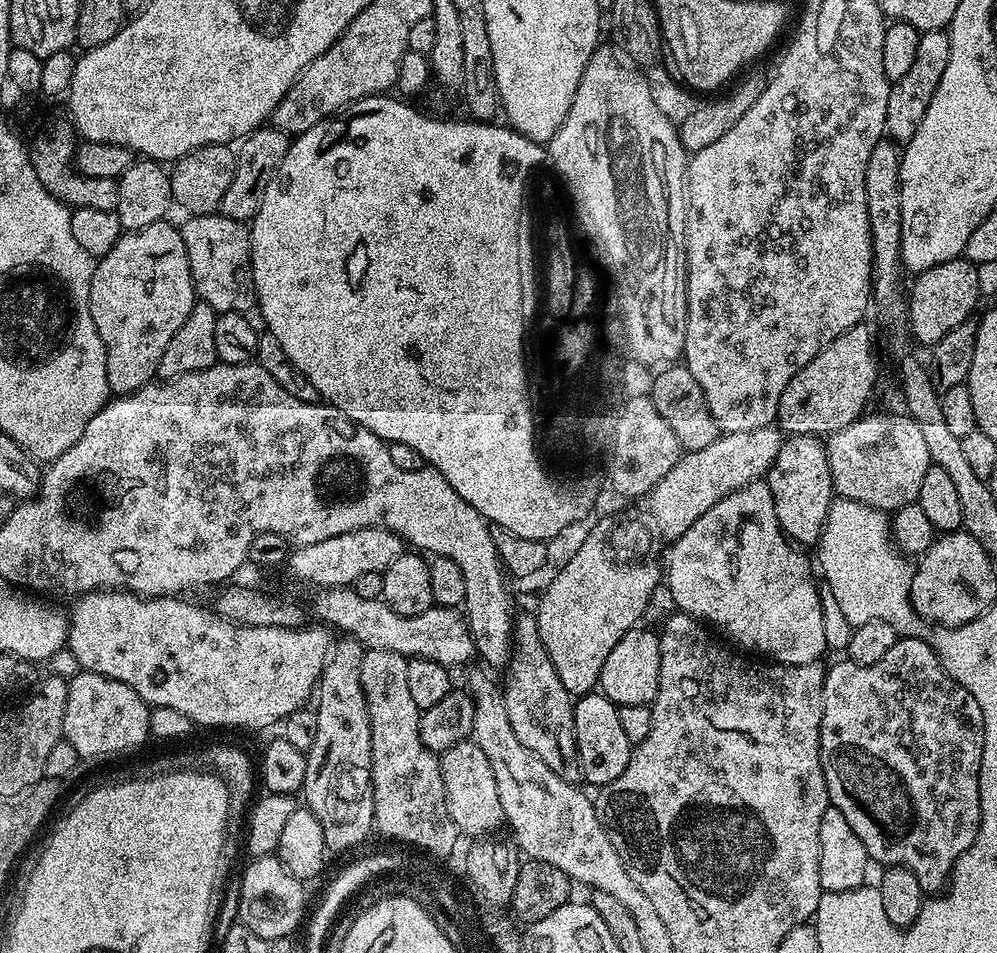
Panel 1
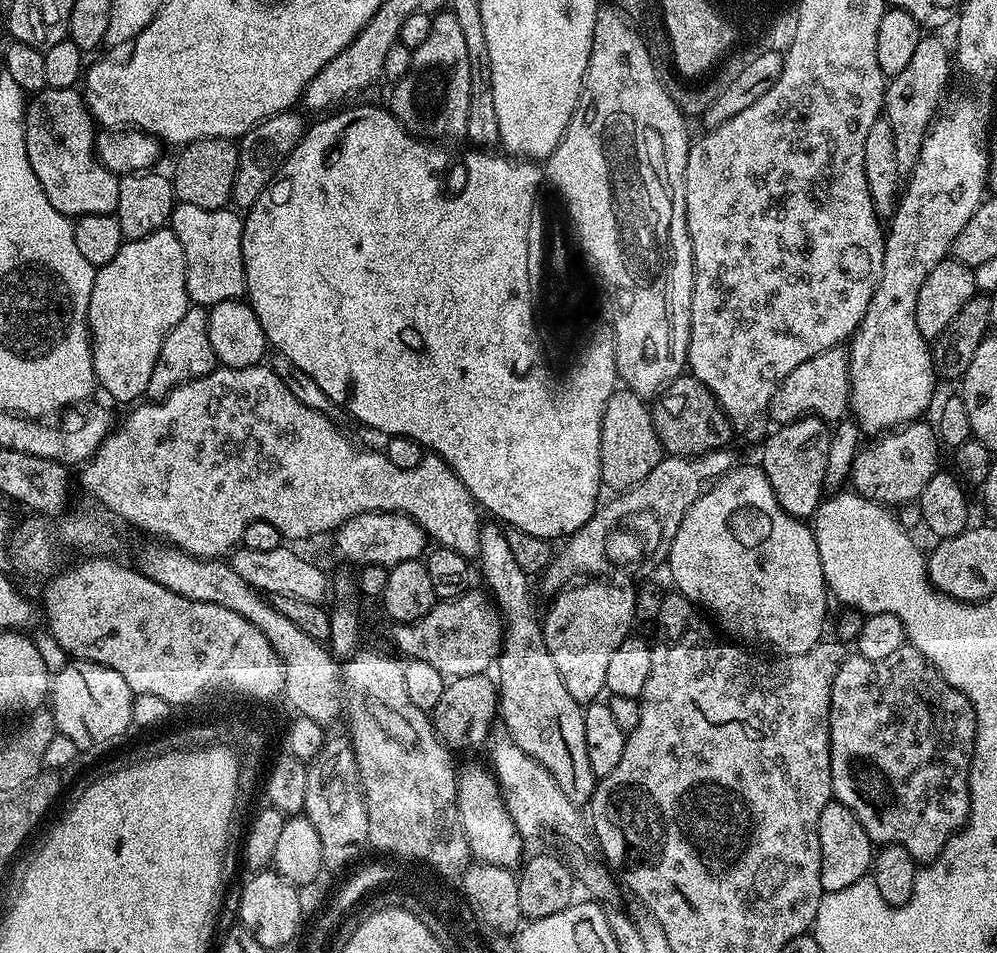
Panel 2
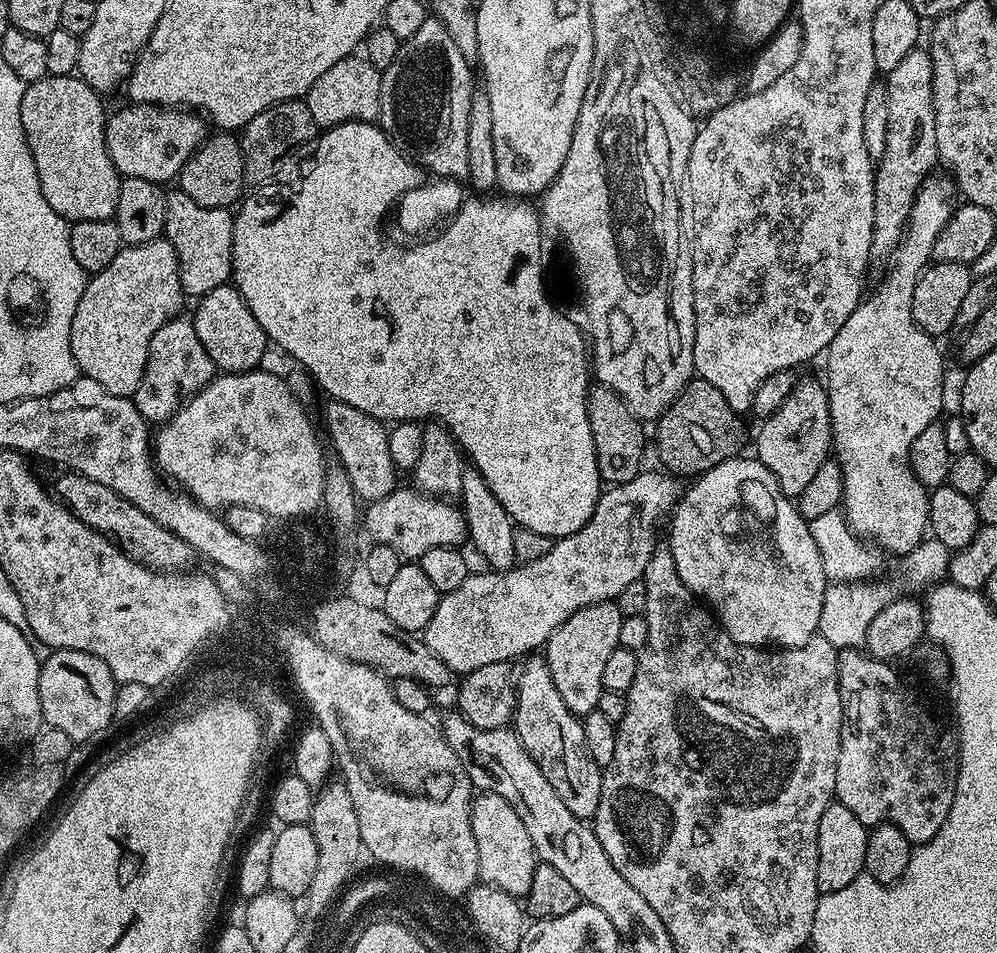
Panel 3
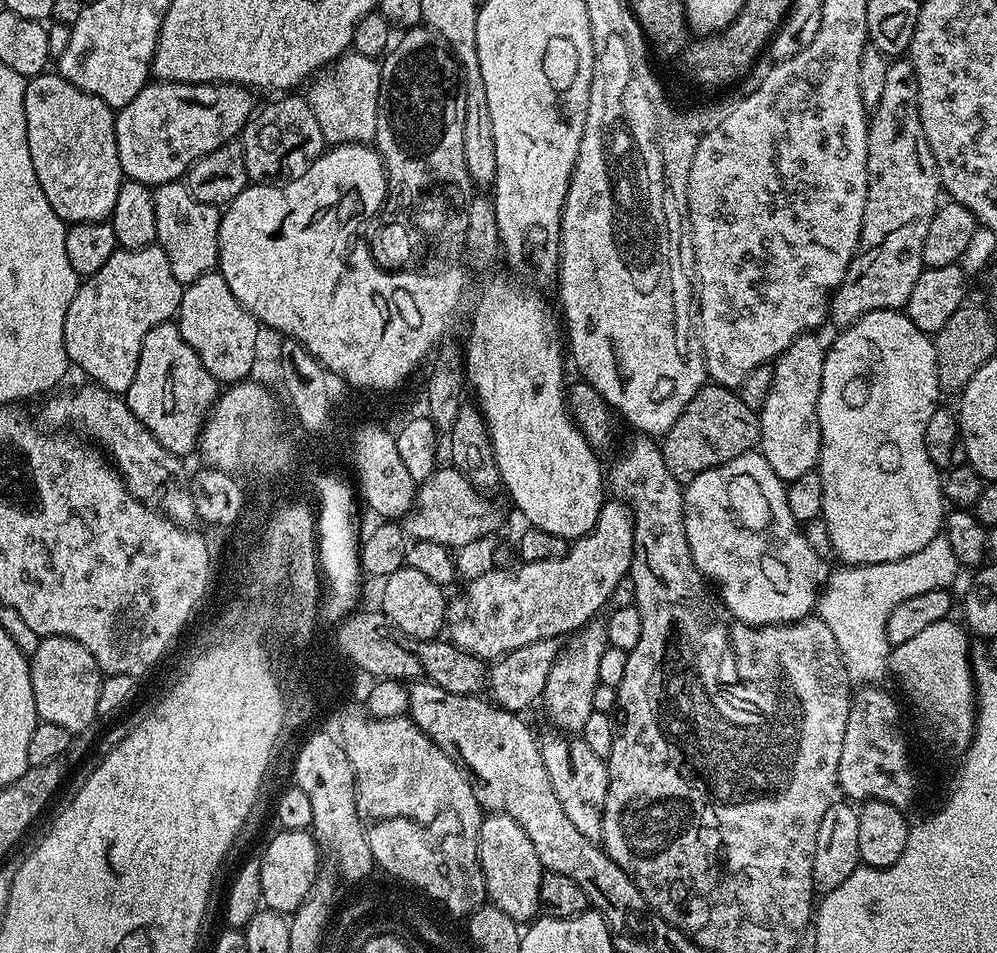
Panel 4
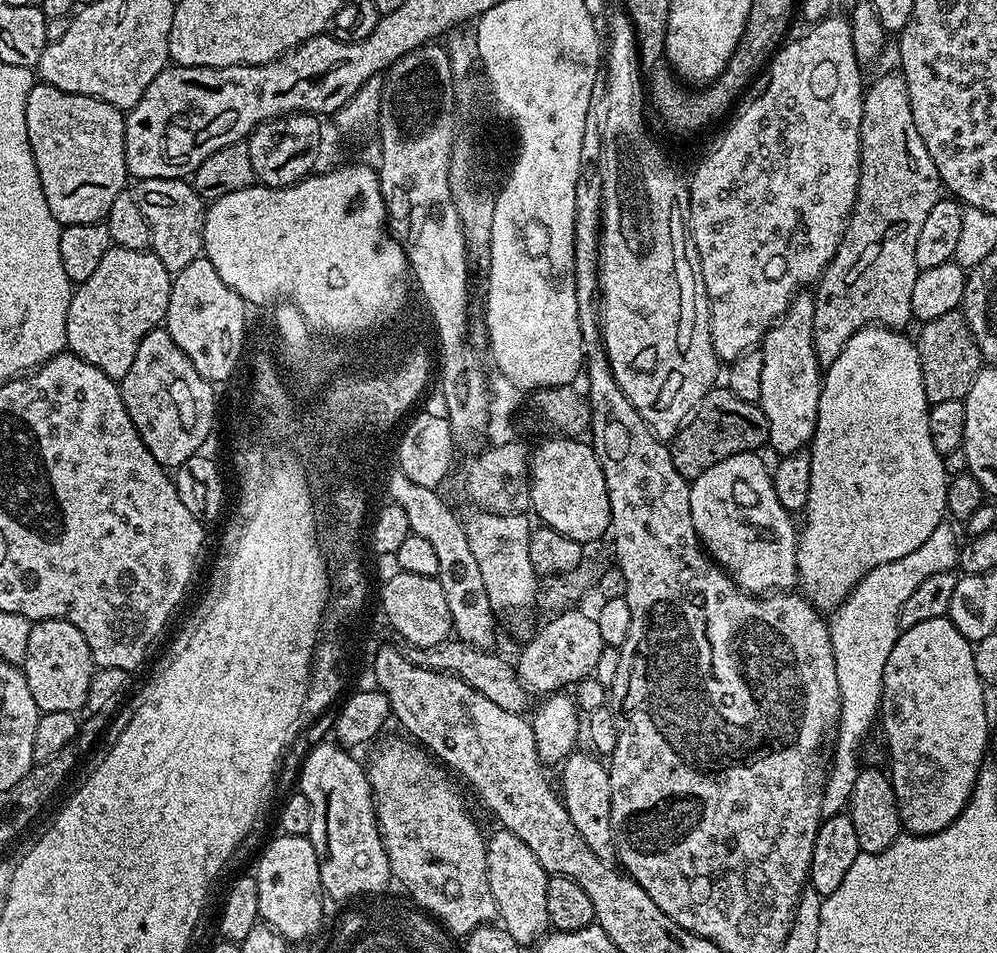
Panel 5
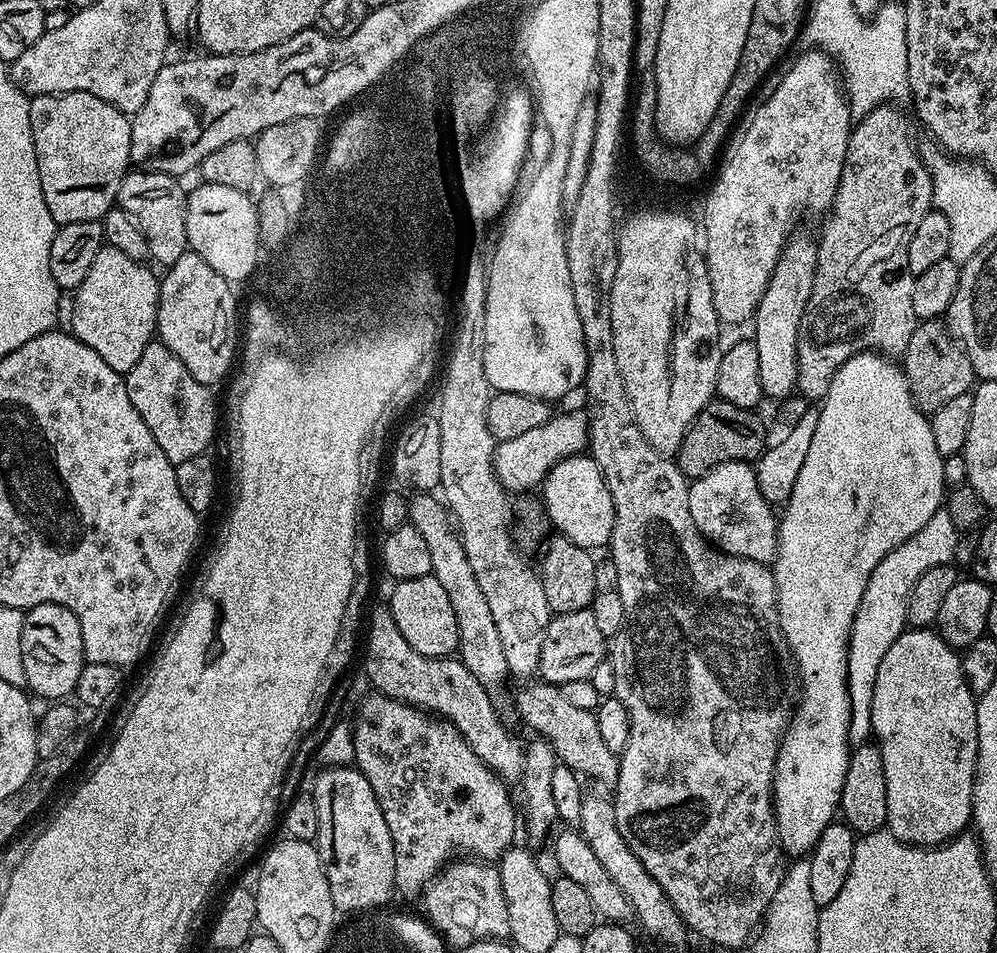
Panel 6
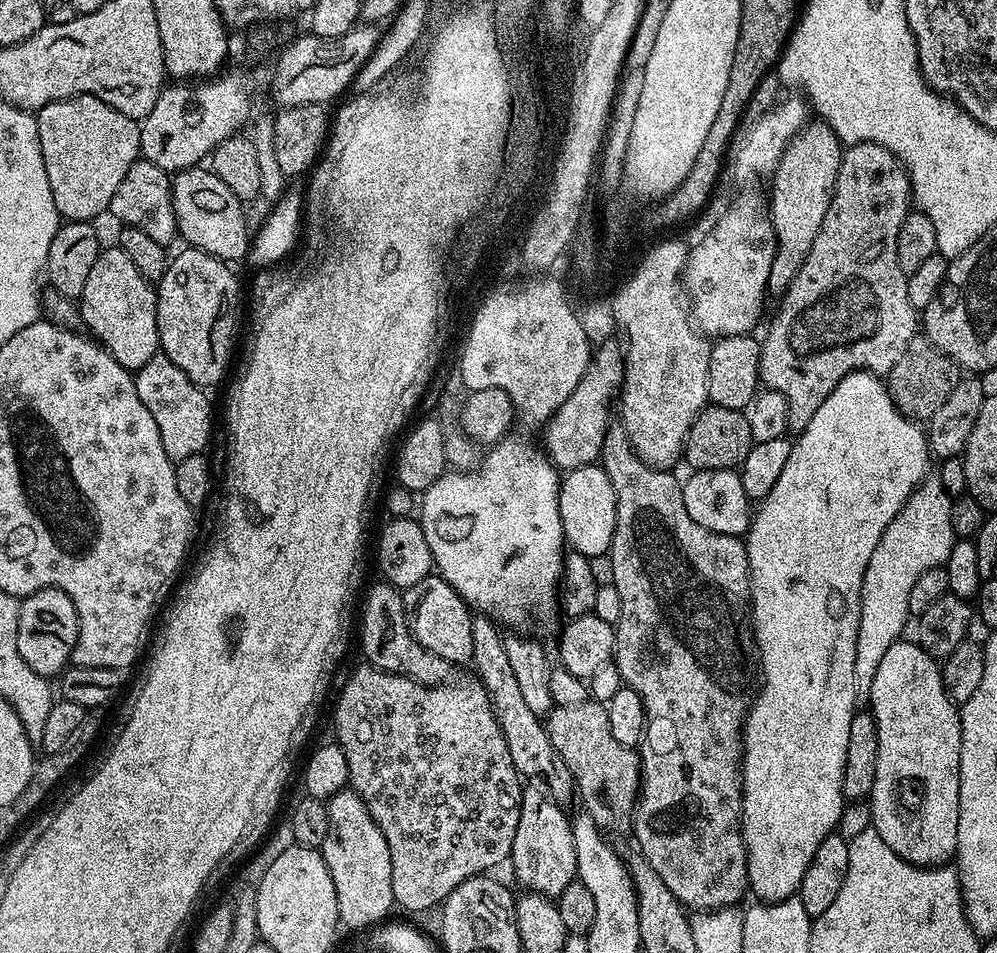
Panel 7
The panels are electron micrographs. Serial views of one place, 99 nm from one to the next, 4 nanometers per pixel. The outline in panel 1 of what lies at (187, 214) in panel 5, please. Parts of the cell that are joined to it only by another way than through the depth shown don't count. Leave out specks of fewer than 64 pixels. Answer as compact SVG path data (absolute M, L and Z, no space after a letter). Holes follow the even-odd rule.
M213 214L210 216L189 215L185 224L179 225L182 242L186 242L186 258L190 262L190 274L196 287L196 295L206 301L218 314L238 312L248 314L257 307L256 287L252 281L252 237L241 221Z

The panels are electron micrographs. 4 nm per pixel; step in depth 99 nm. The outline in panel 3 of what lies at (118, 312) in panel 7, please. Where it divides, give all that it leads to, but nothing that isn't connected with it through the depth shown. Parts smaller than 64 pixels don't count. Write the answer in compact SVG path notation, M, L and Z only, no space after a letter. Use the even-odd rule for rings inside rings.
M167 238L151 240L145 244L129 244L121 247L120 253L114 258L114 262L110 262L110 266L106 266L106 270L95 273L85 283L82 298L78 298L78 310L74 310L74 322L70 328L70 350L74 354L74 362L77 369L83 375L89 376L94 382L98 382L98 386L102 386L105 390L110 390L110 394L118 394L119 396L135 397L138 390L138 382L142 382L142 370L146 370L146 358L150 354L150 338L154 338L154 334L158 334L167 320L173 320L181 311L180 303L185 303L186 297L182 286L180 285L180 263L176 257L176 251L172 243Z

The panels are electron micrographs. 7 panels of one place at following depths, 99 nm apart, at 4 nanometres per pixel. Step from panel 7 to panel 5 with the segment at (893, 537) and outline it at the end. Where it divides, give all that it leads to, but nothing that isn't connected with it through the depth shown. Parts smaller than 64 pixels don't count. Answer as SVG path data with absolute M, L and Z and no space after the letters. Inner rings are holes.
M945 522L913 550L906 558L886 562L870 574L866 574L854 586L839 608L831 613L828 633L832 639L834 670L838 670L838 694L840 695L840 718L834 725L836 749L832 752L832 769L827 769L822 780L820 794L821 817L839 816L847 809L850 794L854 794L854 781L862 767L860 747L878 720L882 698L882 670L886 670L886 658L894 650L894 642L901 634L900 615L910 594L930 574L953 571L960 558L961 545L956 544L956 532L951 523Z

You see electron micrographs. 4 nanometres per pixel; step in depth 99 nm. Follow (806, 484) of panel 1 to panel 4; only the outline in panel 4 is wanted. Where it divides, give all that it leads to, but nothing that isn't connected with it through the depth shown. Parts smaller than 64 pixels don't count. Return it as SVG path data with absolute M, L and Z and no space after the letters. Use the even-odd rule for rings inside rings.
M816 334L799 336L787 350L776 357L772 364L772 381L766 394L766 402L758 409L760 418L760 455L770 462L770 470L785 482L797 480L813 471L820 463L820 423L818 422L818 394L822 390L822 366L824 365L825 345L820 345Z

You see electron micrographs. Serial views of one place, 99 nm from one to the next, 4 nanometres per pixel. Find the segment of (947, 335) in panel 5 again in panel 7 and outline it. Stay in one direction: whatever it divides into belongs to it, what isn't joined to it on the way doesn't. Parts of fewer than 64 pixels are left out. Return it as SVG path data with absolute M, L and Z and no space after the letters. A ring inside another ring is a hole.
M923 334L912 339L906 354L902 354L902 358L898 358L896 365L886 373L888 393L896 408L908 419L917 422L931 420L932 415L942 407L942 402L950 398L950 393L961 378L962 372L957 364L934 347Z

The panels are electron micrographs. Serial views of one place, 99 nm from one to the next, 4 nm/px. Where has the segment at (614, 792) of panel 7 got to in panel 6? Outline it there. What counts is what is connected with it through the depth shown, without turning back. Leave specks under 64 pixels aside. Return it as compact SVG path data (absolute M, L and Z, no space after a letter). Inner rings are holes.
M528 682L520 693L515 693L514 704L518 716L533 728L537 737L546 739L554 750L557 761L563 767L574 770L581 778L589 776L600 784L615 785L620 769L617 753L612 752L602 742L602 734L598 731L598 722L593 710L581 710L573 706L570 698L566 698L563 687L543 682Z

